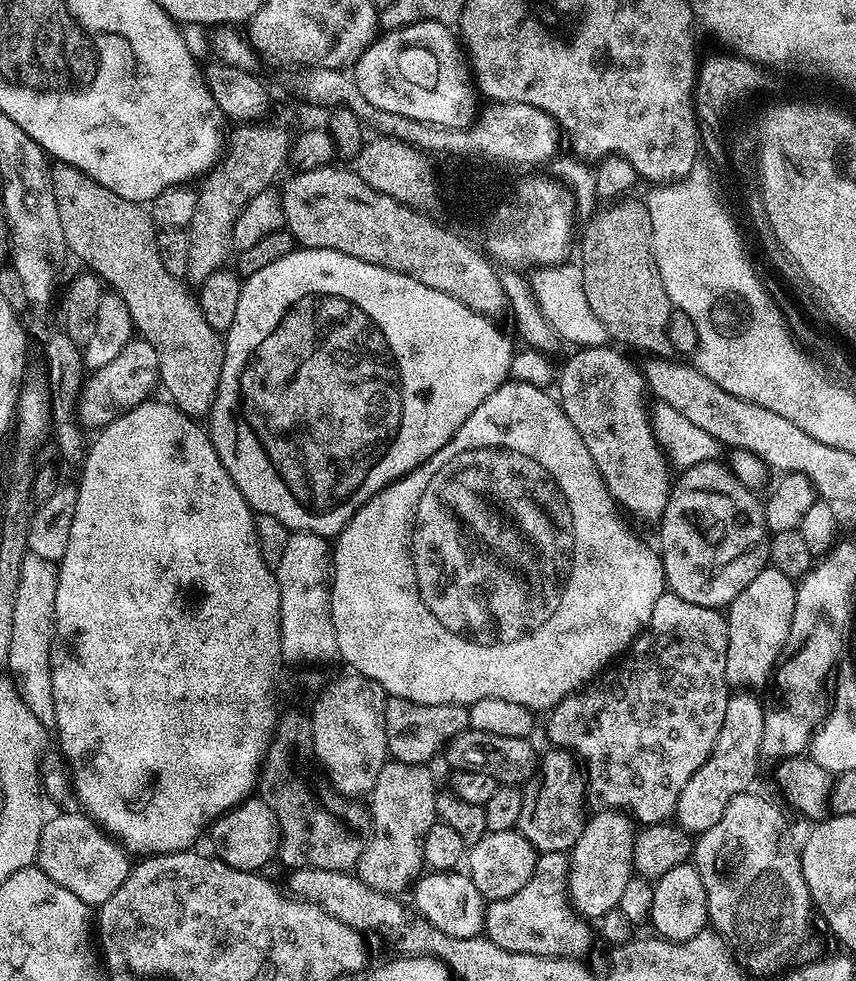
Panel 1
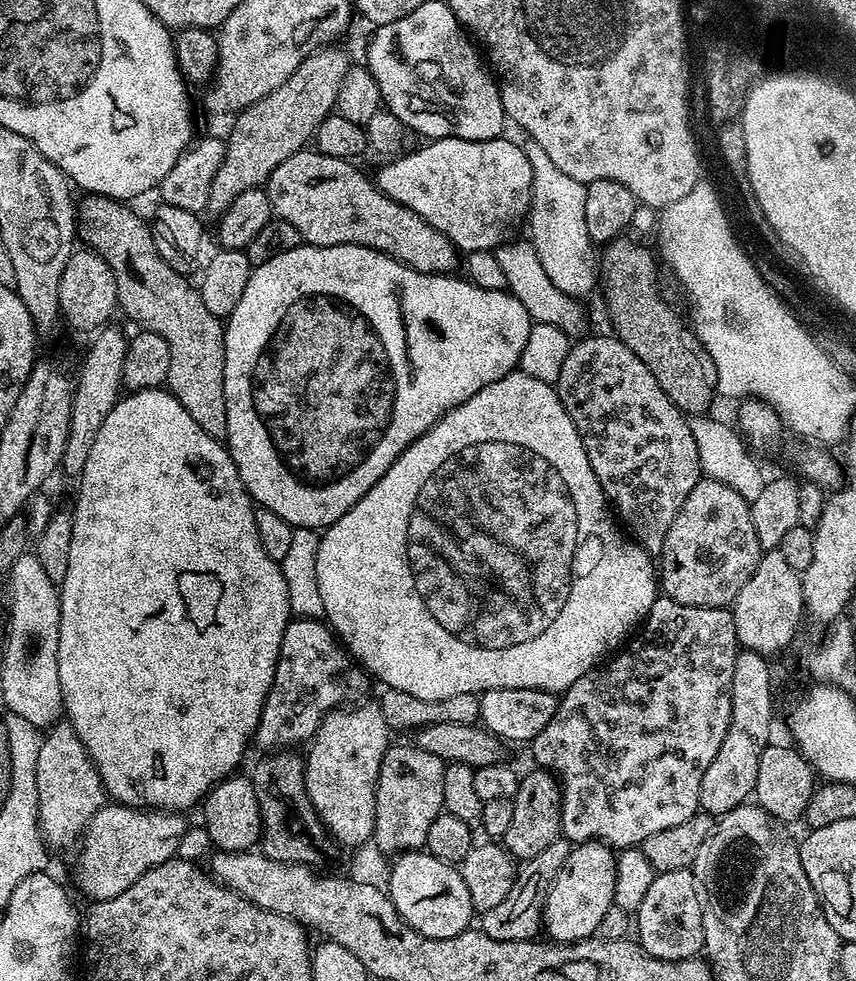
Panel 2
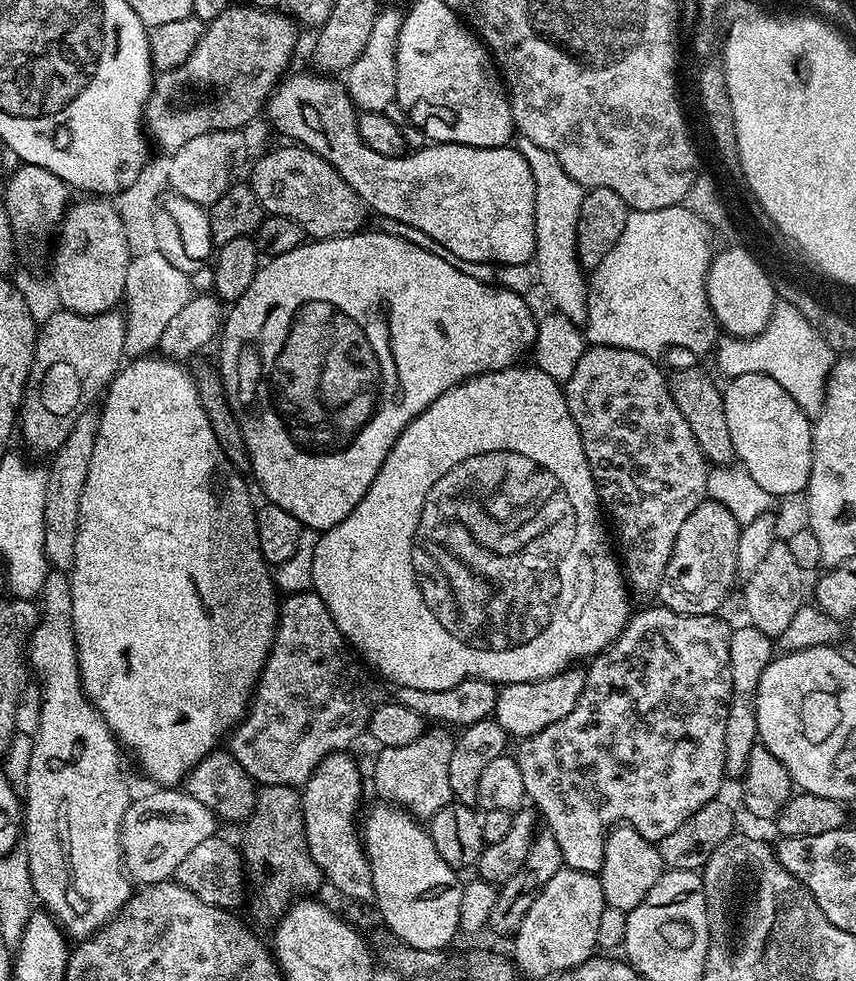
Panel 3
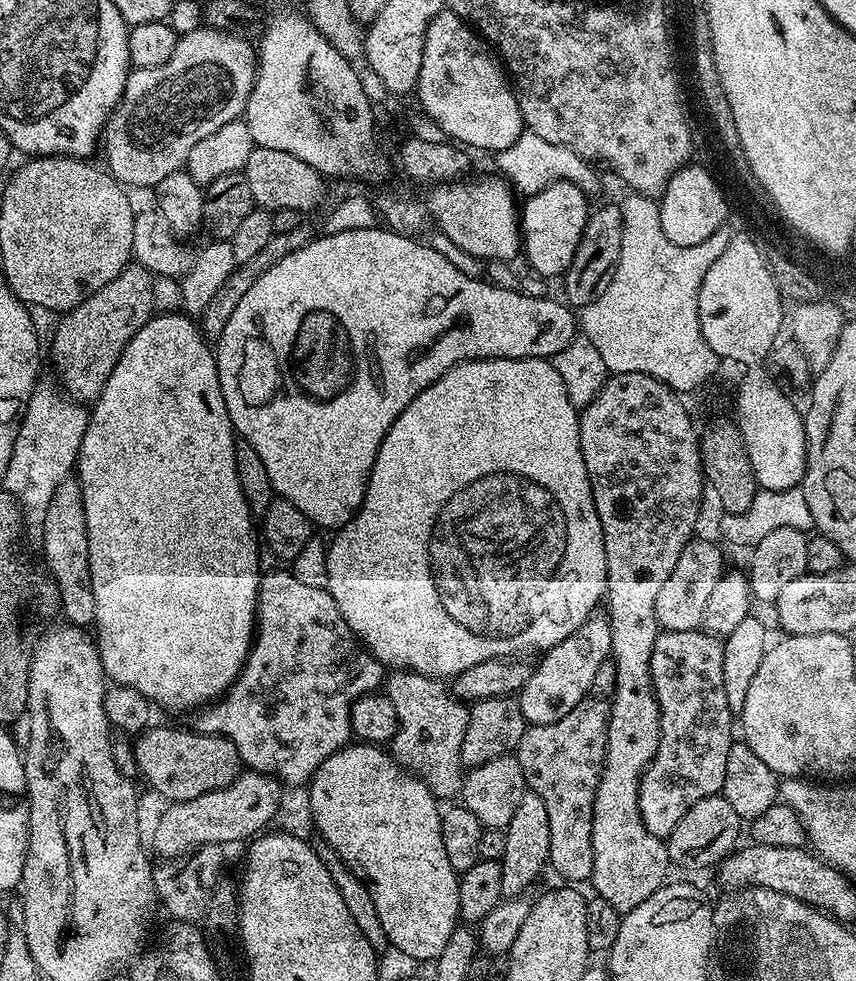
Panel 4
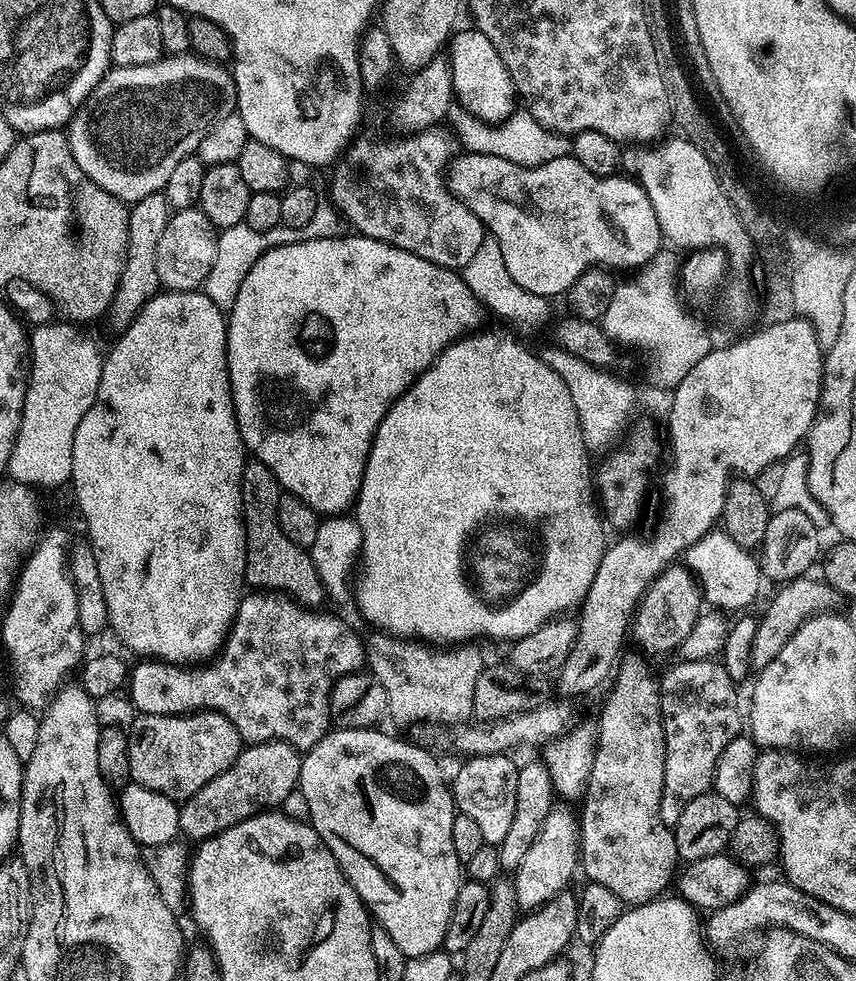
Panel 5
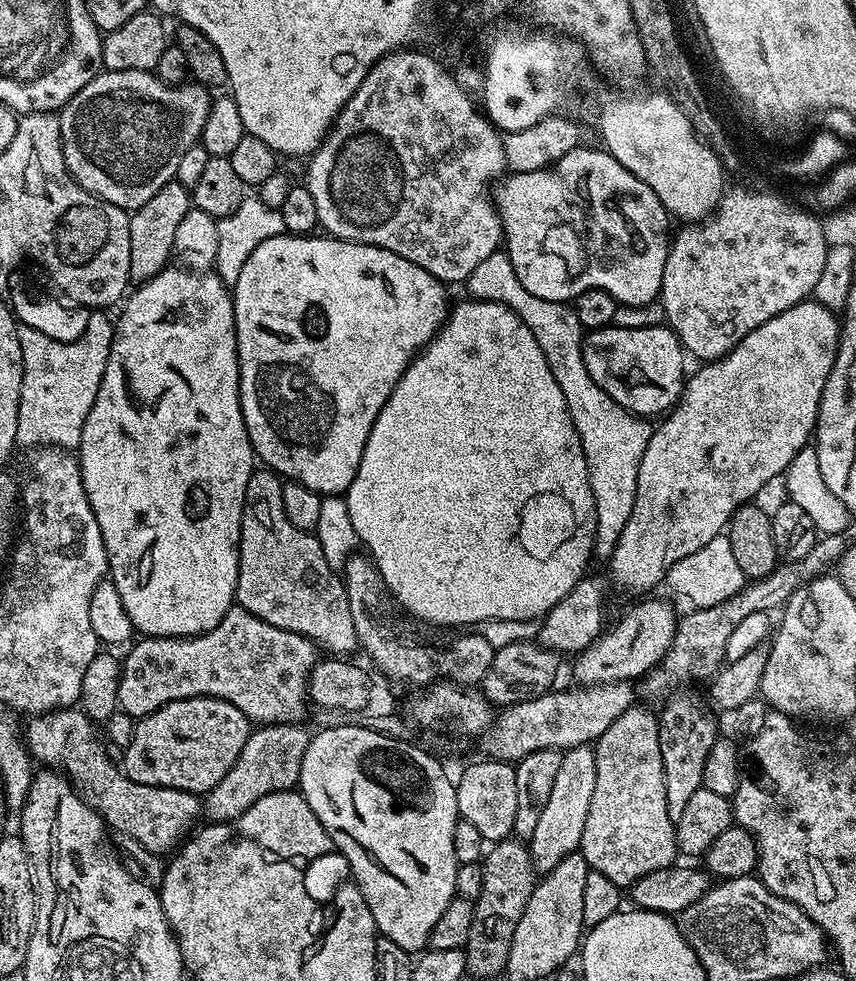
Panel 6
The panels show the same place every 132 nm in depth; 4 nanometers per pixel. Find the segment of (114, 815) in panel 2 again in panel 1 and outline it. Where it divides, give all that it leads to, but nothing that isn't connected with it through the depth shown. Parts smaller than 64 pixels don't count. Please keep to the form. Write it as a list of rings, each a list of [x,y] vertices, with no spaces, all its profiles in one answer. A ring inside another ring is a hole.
[[[75,811],[60,812],[45,819],[34,864],[43,870],[50,882],[58,882],[62,890],[70,890],[70,894],[82,898],[82,902],[90,906],[99,906],[126,882],[130,856],[91,816]]]

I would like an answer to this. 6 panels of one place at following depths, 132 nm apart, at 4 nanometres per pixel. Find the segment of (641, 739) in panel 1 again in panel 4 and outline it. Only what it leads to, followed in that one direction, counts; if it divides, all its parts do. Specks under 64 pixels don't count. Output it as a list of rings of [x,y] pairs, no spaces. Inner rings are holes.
[[[705,630],[661,631],[660,637],[654,642],[650,670],[652,689],[656,691],[656,701],[660,707],[660,741],[654,758],[640,780],[640,813],[642,822],[646,822],[646,830],[655,836],[666,838],[686,815],[686,810],[694,806],[694,802],[719,796],[724,791],[726,758],[734,743],[734,714],[730,710],[730,702],[726,702],[726,686],[722,682],[723,653],[721,637],[713,636]],[[612,663],[598,666],[590,690],[558,722],[534,724],[525,727],[522,742],[518,742],[514,755],[522,766],[527,791],[538,794],[546,805],[550,817],[551,871],[561,876],[561,881],[591,881],[594,866],[592,845],[592,807],[604,769],[604,755],[608,745],[608,712],[612,709],[612,691],[616,689],[616,667]]]

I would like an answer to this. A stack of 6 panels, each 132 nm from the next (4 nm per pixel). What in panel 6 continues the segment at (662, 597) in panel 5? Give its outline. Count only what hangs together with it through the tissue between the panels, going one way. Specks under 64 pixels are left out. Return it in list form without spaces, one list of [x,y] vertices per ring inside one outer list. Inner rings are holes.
[[[644,598],[641,604],[636,604],[633,606],[632,609],[629,610],[628,613],[625,614],[624,617],[621,618],[620,621],[617,622],[616,625],[613,626],[612,629],[609,627],[607,630],[601,631],[599,638],[595,642],[589,646],[585,652],[579,653],[575,657],[576,660],[572,664],[572,676],[577,681],[575,682],[577,685],[580,686],[589,686],[589,685],[596,685],[596,684],[612,684],[616,682],[622,682],[623,680],[630,680],[633,682],[639,681],[641,678],[648,675],[648,672],[651,668],[655,668],[657,664],[660,663],[661,658],[670,650],[670,642],[674,642],[674,634],[676,633],[676,622],[678,619],[678,612],[675,612],[674,609],[671,608],[670,605],[667,604],[664,600],[648,600],[652,598]]]

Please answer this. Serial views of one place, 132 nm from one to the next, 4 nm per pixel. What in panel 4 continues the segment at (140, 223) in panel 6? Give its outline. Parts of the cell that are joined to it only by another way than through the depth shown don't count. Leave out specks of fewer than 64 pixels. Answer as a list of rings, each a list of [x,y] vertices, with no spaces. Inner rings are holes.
[[[129,262],[118,274],[118,278],[114,278],[114,282],[106,282],[102,290],[90,294],[90,298],[86,298],[57,319],[56,329],[50,341],[52,360],[56,363],[55,379],[59,387],[72,399],[95,402],[100,397],[100,392],[106,386],[114,366],[118,366],[118,358],[122,358],[122,350],[126,350],[130,338],[134,338],[134,334],[142,330],[144,323],[152,319],[157,311],[153,281],[154,276],[151,272],[140,264]]]

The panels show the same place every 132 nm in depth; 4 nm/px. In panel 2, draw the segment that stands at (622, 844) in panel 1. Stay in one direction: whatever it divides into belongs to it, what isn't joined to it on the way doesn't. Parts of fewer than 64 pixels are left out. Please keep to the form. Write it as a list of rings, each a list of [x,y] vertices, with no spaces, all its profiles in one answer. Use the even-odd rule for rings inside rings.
[[[599,840],[577,844],[554,878],[544,903],[543,931],[556,944],[574,944],[596,936],[598,922],[610,910],[614,898],[617,853]]]

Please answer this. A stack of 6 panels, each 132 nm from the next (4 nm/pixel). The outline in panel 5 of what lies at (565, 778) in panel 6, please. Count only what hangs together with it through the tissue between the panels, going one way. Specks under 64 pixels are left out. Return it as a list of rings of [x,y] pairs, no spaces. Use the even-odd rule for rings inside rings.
[[[562,806],[553,807],[552,812],[546,814],[546,822],[542,822],[542,830],[538,830],[538,838],[534,838],[534,842],[530,842],[530,850],[526,850],[522,862],[511,877],[517,909],[533,910],[550,902],[569,887],[567,884],[571,882],[572,875],[578,872],[578,820],[573,813],[571,816],[560,807]]]

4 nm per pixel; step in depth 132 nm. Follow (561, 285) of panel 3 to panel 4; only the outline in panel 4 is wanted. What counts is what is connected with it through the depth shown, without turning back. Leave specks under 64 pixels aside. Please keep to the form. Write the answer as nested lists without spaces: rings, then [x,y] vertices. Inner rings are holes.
[[[527,130],[521,132],[519,138],[499,153],[495,160],[500,167],[499,175],[514,186],[519,195],[521,192],[524,198],[538,194],[556,180],[568,180],[579,186],[585,194],[593,194],[600,188],[600,180],[595,172],[597,169],[589,161],[574,154],[574,150],[566,150],[566,146],[554,146],[554,142],[546,142],[546,138],[538,138],[538,134]]]

